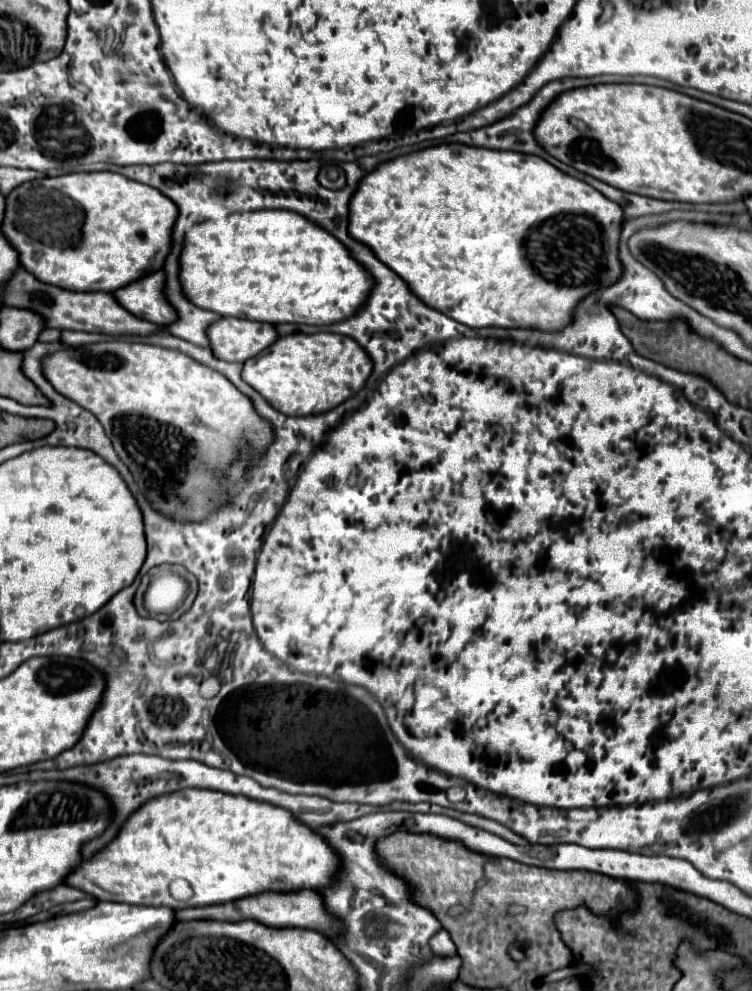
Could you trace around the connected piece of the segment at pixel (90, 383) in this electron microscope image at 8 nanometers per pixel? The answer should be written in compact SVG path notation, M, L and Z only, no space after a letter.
M122 340L96 342L46 354L42 358L42 374L56 392L90 410L100 420L142 494L158 512L174 520L198 522L228 500L228 492L220 486L216 470L222 470L236 458L232 448L240 440L250 442L254 450L262 452L272 442L270 424L258 418L252 402L228 378L178 350Z

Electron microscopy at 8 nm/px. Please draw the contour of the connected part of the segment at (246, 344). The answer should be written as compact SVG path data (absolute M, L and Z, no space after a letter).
M218 318L206 330L210 350L226 362L246 362L278 338L274 326L244 318Z

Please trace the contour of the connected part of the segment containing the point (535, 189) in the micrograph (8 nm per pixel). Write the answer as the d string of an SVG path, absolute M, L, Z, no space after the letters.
M438 144L426 150L418 150L412 154L398 156L390 162L382 162L376 166L362 182L354 198L350 198L350 236L366 244L382 264L386 264L392 272L396 272L410 288L410 292L420 298L426 306L436 308L438 312L454 318L460 324L470 328L538 328L538 330L560 330L572 320L574 306L590 292L598 288L606 288L620 278L622 266L618 260L618 234L622 224L622 208L598 190L586 186L582 180L566 176L552 164L542 158L534 158L528 154L510 154L502 150L482 150L480 146L466 144Z

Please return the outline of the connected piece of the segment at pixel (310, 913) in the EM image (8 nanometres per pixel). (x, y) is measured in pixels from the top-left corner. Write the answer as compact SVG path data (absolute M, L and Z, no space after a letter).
M294 890L290 894L256 894L254 898L242 898L242 902L228 902L226 906L198 906L194 910L176 910L174 912L178 920L202 920L202 918L212 918L212 920L228 920L228 922L238 922L238 920L258 920L266 926L302 926L302 928L314 928L322 934L336 932L340 928L340 922L334 920L322 904L322 898L314 894L314 890Z

